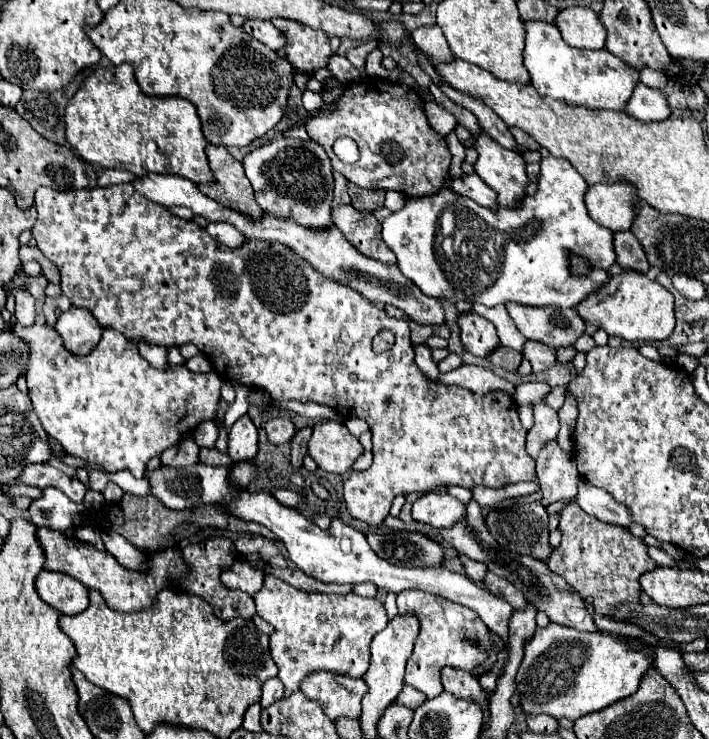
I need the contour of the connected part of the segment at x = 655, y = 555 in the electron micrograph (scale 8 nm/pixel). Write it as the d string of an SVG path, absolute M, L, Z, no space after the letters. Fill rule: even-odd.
M650 546L648 548L648 554L659 566L674 566L674 558L670 558L667 553L657 547Z

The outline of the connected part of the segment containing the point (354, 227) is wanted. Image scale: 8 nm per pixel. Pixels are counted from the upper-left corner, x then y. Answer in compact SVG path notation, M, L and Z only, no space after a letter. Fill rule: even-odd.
M338 206L332 210L332 222L364 256L384 264L396 264L396 256L380 236L380 222L372 214L362 214L352 206Z

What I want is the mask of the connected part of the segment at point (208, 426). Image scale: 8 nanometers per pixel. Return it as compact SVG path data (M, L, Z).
M212 420L202 422L202 424L194 430L194 440L196 440L198 446L212 448L212 446L216 444L216 438L218 438L218 428L216 428L216 424L212 424Z

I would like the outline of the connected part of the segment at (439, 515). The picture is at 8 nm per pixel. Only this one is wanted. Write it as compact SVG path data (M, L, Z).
M424 494L412 504L412 518L430 524L434 530L444 530L466 518L466 506L450 494Z

